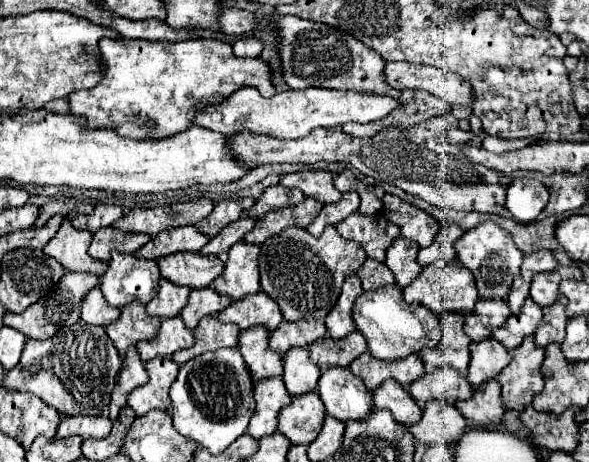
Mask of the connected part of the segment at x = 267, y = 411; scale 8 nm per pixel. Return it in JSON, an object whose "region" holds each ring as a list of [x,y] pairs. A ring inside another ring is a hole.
{"region":[[[268,377],[254,385],[254,401],[256,411],[252,415],[252,423],[248,425],[248,433],[254,439],[262,439],[264,435],[270,435],[276,431],[278,425],[278,411],[290,403],[290,395],[282,383],[280,377]],[[262,433],[262,435],[254,435]]]}

